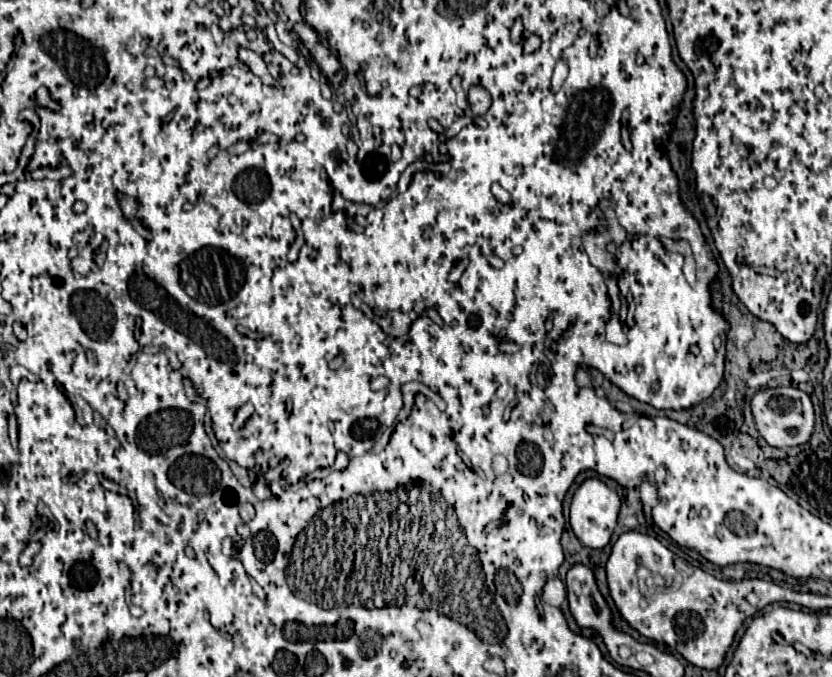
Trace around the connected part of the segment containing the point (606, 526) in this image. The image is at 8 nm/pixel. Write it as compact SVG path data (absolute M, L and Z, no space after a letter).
M590 478L580 484L580 488L574 492L572 504L570 504L570 528L574 530L576 538L588 546L588 548L604 548L610 542L612 530L616 528L620 510L620 498L616 492L612 492L604 482L598 478Z

